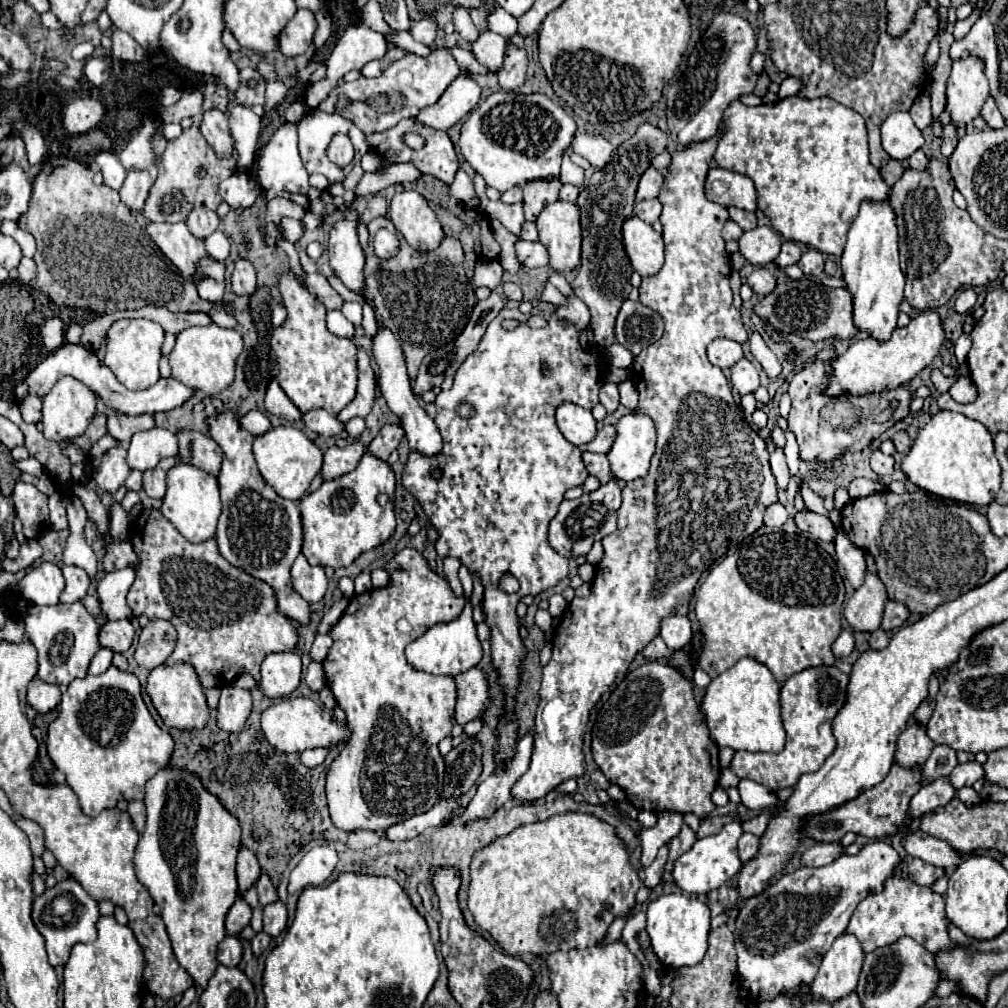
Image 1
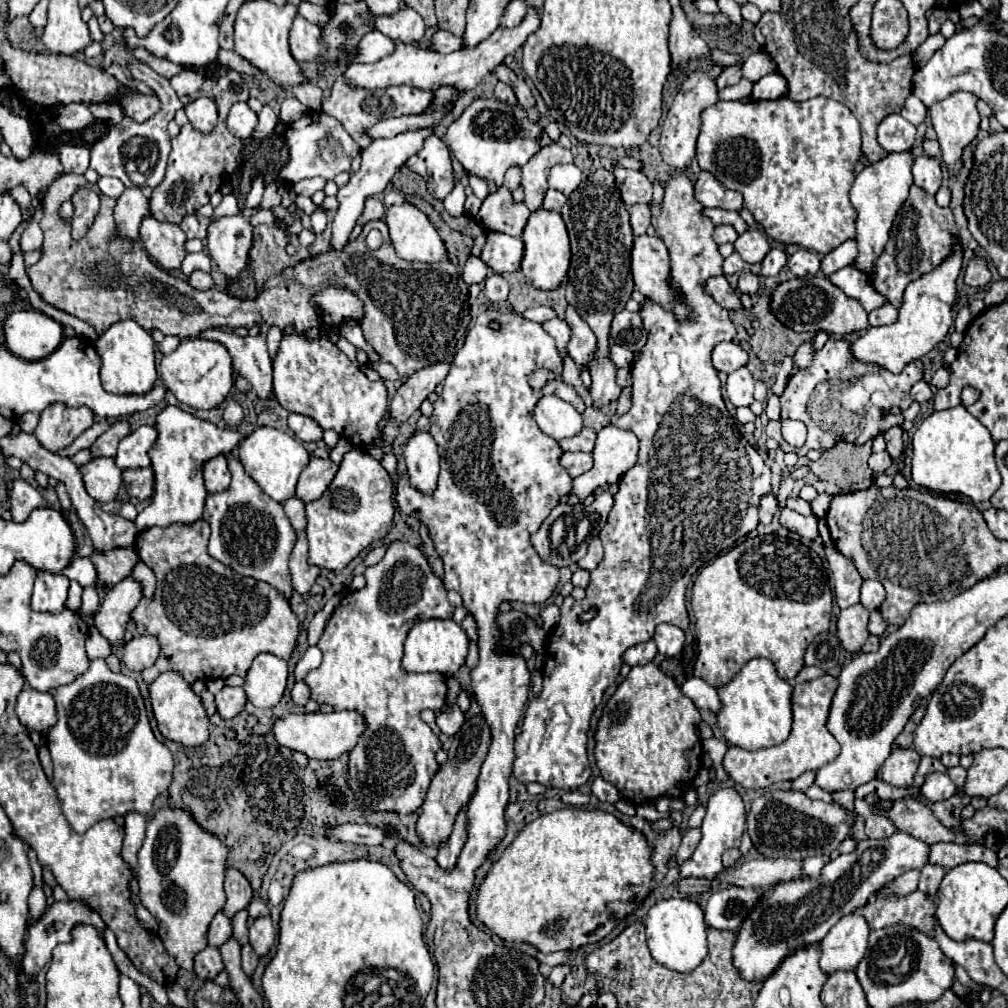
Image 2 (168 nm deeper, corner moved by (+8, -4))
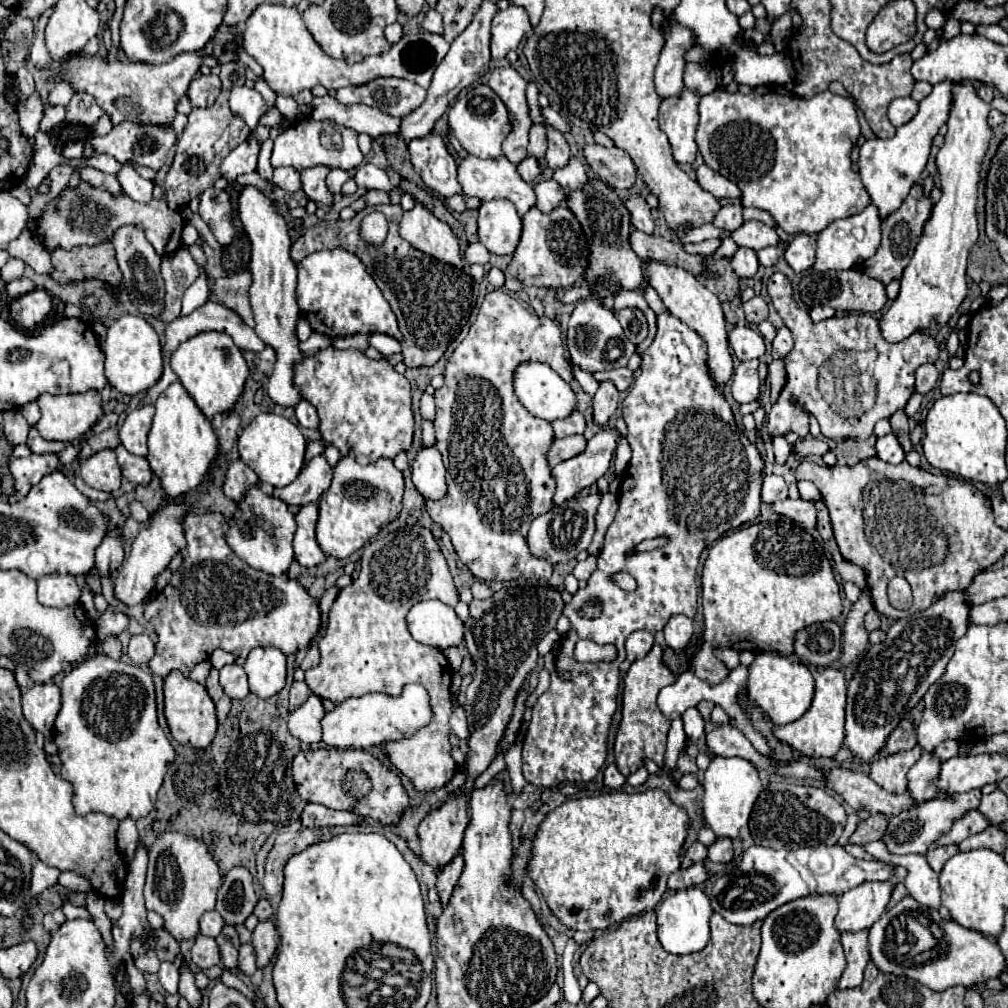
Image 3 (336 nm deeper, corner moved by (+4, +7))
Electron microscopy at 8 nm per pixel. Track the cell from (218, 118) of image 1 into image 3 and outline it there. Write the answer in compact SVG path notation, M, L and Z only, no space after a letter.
M197 75L187 91L187 97L191 99L193 107L209 107L215 103L217 95L221 91L221 81L217 75Z

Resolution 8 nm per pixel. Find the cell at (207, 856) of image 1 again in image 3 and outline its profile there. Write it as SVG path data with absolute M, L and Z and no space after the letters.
M163 833L151 847L151 861L147 867L147 881L143 887L145 907L153 909L165 919L165 929L177 939L193 939L199 935L199 917L215 907L217 891L223 879L215 859L203 841L183 833Z

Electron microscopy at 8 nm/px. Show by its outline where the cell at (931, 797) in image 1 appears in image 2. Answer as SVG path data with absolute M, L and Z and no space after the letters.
M863 798L855 800L855 814L859 814L865 820L865 834L869 838L889 838L897 828L889 824L889 818L881 812L877 812L871 804L865 804Z

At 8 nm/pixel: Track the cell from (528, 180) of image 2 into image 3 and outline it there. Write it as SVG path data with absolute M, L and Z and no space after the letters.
M533 125L529 131L529 145L527 153L537 157L541 161L541 167L545 167L545 151L547 151L547 137L545 137L545 125Z

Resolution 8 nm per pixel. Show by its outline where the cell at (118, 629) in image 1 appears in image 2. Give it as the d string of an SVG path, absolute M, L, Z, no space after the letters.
M125 578L113 586L113 590L103 600L101 610L95 614L95 628L113 646L123 646L129 614L141 596L141 586L133 578Z

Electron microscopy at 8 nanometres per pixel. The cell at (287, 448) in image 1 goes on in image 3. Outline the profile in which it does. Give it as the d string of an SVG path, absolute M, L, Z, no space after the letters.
M275 413L257 415L239 435L239 457L249 465L261 483L269 483L273 487L289 485L301 471L307 441L301 435L299 427L295 427L289 419Z

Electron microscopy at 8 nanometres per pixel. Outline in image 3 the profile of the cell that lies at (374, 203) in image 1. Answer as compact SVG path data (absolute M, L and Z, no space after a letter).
M371 189L371 191L367 191L363 197L359 197L355 203L351 203L351 207L353 207L355 211L361 211L361 209L367 207L367 205L379 205L379 203L389 203L389 193L387 193L387 191Z

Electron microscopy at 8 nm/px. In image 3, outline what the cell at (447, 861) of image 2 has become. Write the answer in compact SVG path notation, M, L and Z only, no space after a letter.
M459 853L449 865L443 867L441 873L437 875L437 891L439 891L439 901L441 901L443 907L449 903L449 897L453 895L453 887L455 887L457 879L459 879L461 871L463 871L463 855Z

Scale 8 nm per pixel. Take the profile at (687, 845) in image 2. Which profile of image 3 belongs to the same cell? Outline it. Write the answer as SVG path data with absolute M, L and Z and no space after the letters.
M697 841L697 843L693 843L693 845L685 851L683 861L681 861L681 867L687 869L689 865L695 865L697 861L705 861L705 859L707 859L707 847Z

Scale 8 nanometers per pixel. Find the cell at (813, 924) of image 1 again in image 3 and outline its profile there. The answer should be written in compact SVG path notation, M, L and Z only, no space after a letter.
M973 789L973 791L967 791L967 793L955 793L955 795L951 793L943 799L935 797L931 801L923 801L923 803L915 805L913 809L901 811L899 815L891 817L883 843L887 845L887 849L891 853L899 853L899 855L919 853L919 855L925 855L927 847L949 832L957 819L961 819L965 813L977 809L979 801L981 801L981 791L979 789Z

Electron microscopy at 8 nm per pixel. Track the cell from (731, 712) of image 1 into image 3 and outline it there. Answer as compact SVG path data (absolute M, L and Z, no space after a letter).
M757 653L755 661L749 667L747 679L747 695L755 701L763 711L769 713L769 719L775 725L785 725L797 721L813 701L815 679L807 665L795 663L789 657L775 657L771 653Z

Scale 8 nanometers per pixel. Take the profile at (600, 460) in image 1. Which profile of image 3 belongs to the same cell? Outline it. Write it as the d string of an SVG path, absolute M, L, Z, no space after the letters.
M573 435L573 437L555 439L553 445L549 447L549 453L547 453L549 467L555 467L557 463L579 455L579 453L585 449L585 445L587 445L587 441L585 441L583 435Z

